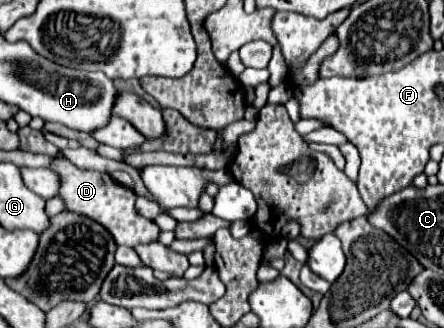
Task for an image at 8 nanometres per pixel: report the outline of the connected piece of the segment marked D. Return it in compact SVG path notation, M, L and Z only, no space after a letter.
M55 161L51 165L53 171L57 171L61 175L61 189L59 195L65 199L65 205L69 211L73 213L81 213L87 215L95 221L99 221L105 229L109 229L109 233L113 235L113 239L117 241L117 245L125 245L125 247L137 247L141 243L151 243L159 239L159 225L147 217L141 217L135 209L135 193L127 187L117 185L107 173L99 173L99 171L85 171L75 167L69 161Z

